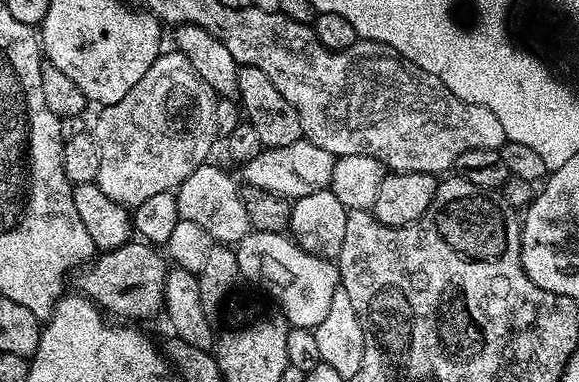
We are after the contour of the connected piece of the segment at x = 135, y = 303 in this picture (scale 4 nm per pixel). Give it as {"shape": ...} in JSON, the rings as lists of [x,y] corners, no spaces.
{"shape":[[[128,242],[115,249],[100,251],[73,276],[73,284],[75,280],[79,287],[76,289],[82,295],[98,305],[104,313],[127,322],[143,322],[139,320],[147,320],[164,311],[163,284],[167,281],[168,261],[158,247],[147,242],[138,243]]]}

